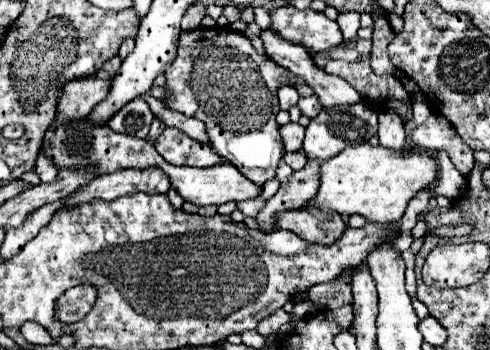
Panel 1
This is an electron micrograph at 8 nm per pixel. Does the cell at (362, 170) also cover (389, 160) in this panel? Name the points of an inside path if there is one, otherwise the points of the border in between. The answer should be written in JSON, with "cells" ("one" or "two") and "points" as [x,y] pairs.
{"cells":"one","points":[[376,173]]}

